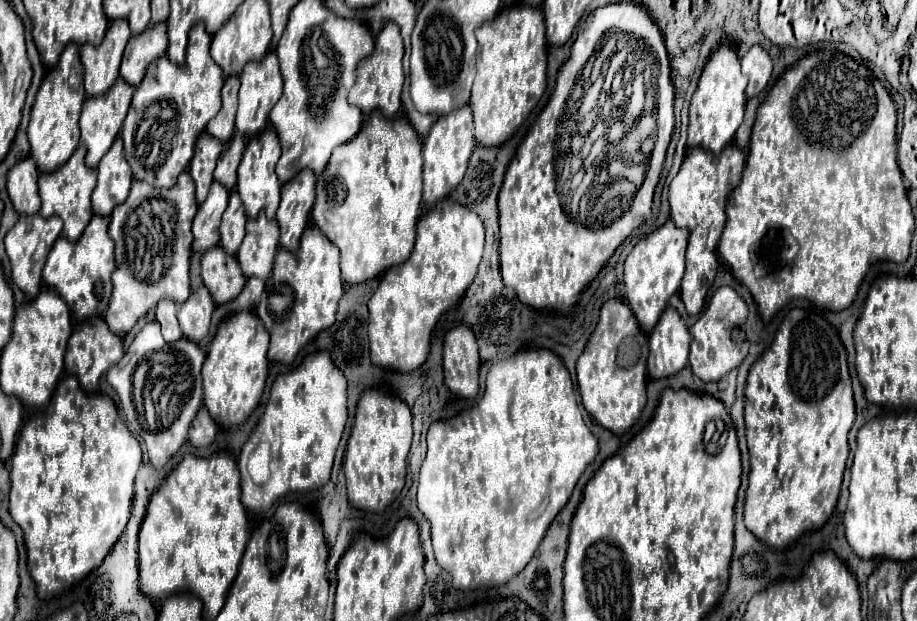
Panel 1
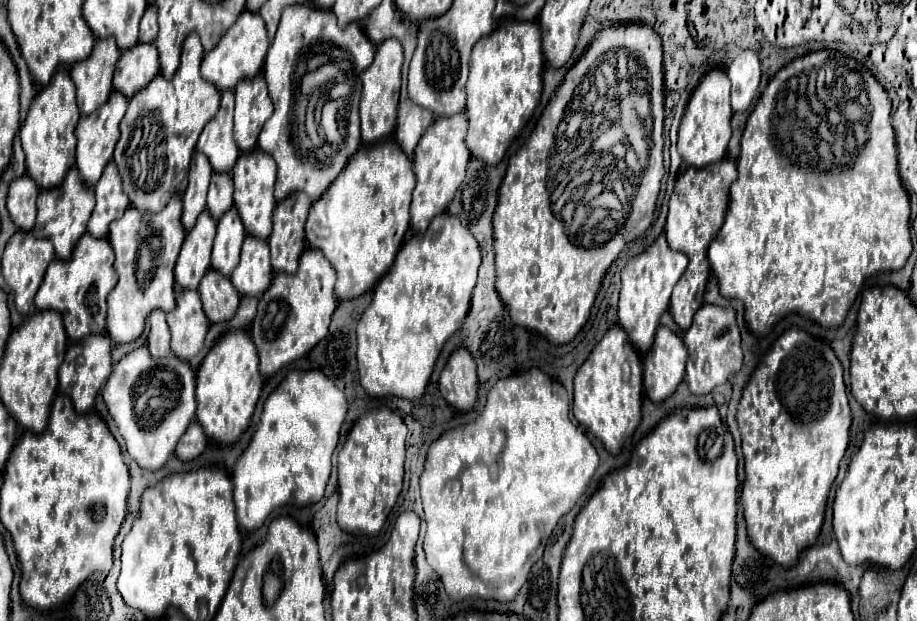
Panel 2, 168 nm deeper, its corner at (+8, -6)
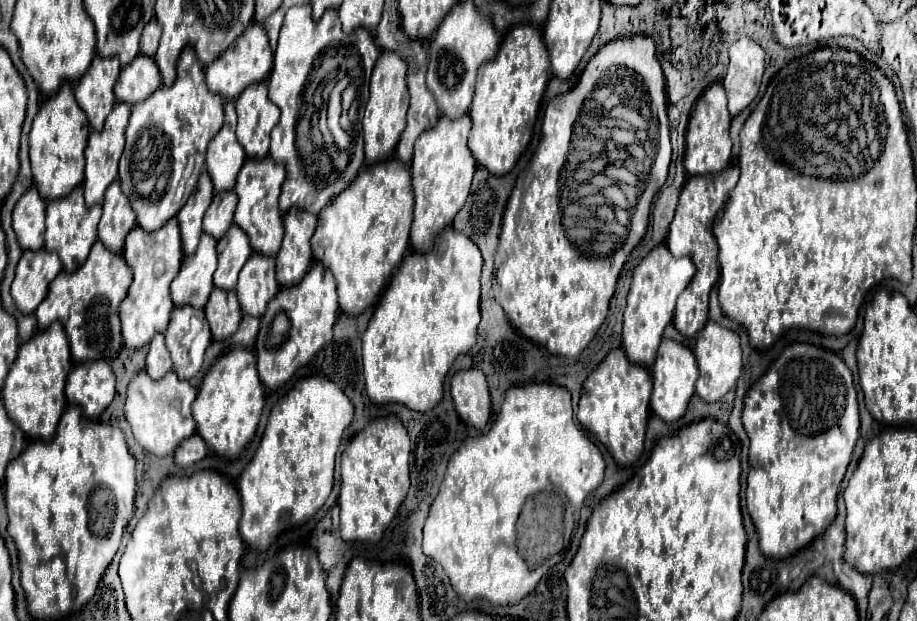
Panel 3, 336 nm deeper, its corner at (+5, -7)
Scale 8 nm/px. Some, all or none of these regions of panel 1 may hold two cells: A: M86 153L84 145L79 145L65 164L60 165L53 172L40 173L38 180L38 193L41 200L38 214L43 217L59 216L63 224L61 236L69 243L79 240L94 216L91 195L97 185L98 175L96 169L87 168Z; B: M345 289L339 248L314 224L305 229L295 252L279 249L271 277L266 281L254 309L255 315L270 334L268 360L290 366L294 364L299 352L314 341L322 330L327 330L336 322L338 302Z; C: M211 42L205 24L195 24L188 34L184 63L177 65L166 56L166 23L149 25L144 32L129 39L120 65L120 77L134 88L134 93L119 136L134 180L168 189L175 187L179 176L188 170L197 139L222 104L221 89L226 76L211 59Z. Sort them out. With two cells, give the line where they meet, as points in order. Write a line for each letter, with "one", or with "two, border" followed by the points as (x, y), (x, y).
A: one
B: one
C: two, border (165, 55), (163, 54), (155, 59), (146, 68), (142, 79), (135, 89)

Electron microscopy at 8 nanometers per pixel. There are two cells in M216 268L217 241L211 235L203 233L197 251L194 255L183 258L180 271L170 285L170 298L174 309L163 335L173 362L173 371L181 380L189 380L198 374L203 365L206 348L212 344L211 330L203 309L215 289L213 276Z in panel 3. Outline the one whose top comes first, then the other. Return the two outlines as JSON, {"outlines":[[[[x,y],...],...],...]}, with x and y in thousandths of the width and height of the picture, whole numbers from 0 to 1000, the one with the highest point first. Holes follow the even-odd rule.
{"outlines":[[[[221,375],[215,404],[200,415],[197,432],[185,459],[190,496],[209,493],[221,499],[234,465],[232,444],[237,432],[237,388]]],[[[190,496],[178,538],[194,610],[206,612],[220,593],[225,560],[231,554],[230,531],[221,499]]]]}

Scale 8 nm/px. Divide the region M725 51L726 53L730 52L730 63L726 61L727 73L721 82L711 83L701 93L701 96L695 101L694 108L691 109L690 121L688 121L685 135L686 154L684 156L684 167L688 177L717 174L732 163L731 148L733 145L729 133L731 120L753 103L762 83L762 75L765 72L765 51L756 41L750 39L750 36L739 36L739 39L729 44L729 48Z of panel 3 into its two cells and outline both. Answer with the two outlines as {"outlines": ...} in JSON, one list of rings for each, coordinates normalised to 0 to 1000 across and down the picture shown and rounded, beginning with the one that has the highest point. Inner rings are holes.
{"outlines":[[[[806,58],[791,82],[796,84],[796,101],[792,98],[793,118],[786,134],[799,190],[815,176],[827,153],[834,116],[834,82],[818,58]]],[[[786,132],[775,134],[758,163],[748,208],[746,269],[749,283],[782,280],[798,262],[796,201],[799,192],[793,174],[793,150]]]]}

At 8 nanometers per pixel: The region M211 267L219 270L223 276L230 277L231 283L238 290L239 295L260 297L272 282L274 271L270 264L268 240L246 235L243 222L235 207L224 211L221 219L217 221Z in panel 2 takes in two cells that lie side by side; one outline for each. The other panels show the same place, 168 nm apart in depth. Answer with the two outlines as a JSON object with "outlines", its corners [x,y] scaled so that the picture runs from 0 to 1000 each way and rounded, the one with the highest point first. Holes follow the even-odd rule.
{"outlines":[[[[256,333],[244,340],[237,356],[236,378],[231,396],[231,425],[243,444],[251,446],[262,419],[268,372]]],[[[267,378],[261,424],[251,441],[254,462],[260,467],[261,475],[284,478],[296,457],[298,446],[292,386]]]]}

